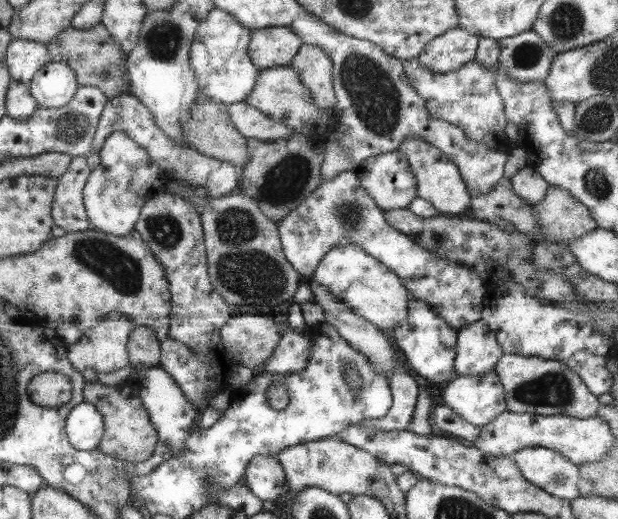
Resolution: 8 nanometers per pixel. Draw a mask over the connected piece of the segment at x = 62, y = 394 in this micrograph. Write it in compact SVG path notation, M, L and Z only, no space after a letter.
M43 372L29 382L27 395L35 404L59 408L70 401L69 381L62 373Z

